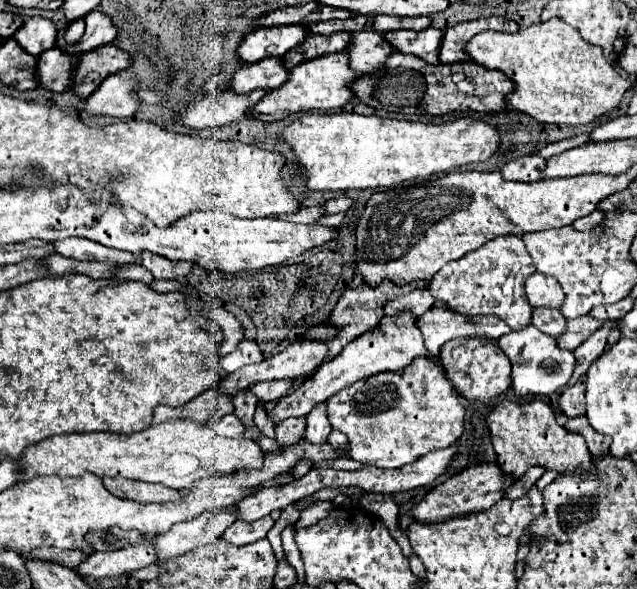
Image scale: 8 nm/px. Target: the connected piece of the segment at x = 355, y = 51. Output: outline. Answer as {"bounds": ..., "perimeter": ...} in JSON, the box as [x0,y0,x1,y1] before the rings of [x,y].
{"bounds":[349,32,395,74],"perimeter":[[[357,32],[349,46],[351,66],[359,74],[371,74],[385,66],[395,48],[379,32]]]}

